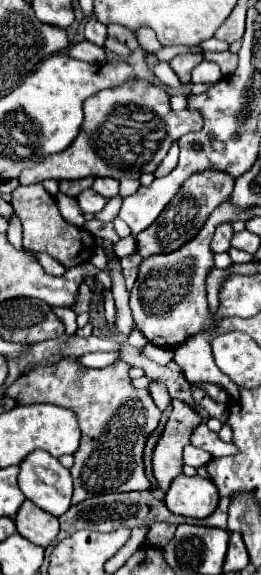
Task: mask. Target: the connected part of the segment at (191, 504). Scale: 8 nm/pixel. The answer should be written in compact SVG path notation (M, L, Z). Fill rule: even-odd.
M181 475L173 479L167 495L165 495L165 505L183 517L195 517L203 519L211 515L217 507L219 493L213 485L213 481L193 475Z

